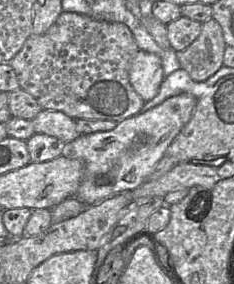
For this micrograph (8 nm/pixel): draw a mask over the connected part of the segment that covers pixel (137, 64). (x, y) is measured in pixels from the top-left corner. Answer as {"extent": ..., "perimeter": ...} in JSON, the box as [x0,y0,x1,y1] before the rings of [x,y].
{"extent":[129,49,164,102],"perimeter":[[[139,49],[131,63],[129,81],[145,102],[157,95],[164,78],[161,58]]]}

